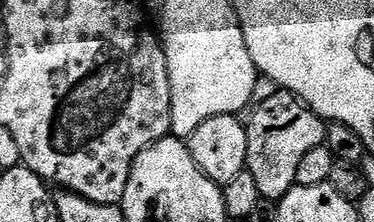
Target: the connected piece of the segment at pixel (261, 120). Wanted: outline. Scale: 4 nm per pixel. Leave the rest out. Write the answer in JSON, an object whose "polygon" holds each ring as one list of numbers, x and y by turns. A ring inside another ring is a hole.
{"polygon":[[277,91,266,103,252,109,252,117,246,124,246,171,254,175,254,184,263,200,279,203,296,184,298,166,306,151,324,144,326,122,293,93]]}

